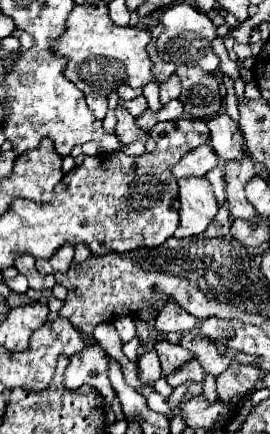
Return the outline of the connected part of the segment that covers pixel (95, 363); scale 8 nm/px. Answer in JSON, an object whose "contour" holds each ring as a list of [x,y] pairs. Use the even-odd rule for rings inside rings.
{"contour":[[[99,345],[89,347],[69,357],[69,365],[63,375],[63,387],[67,391],[75,391],[81,385],[95,387],[107,401],[107,407],[111,405],[115,393],[107,377],[107,357]]]}

